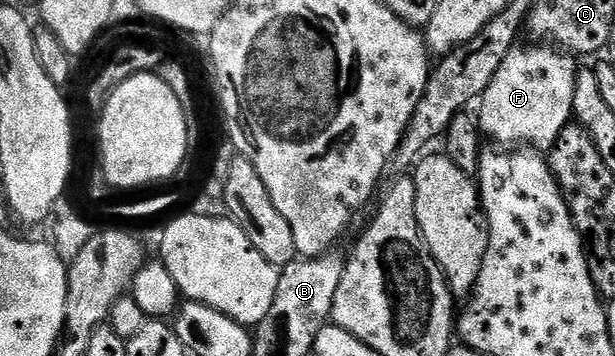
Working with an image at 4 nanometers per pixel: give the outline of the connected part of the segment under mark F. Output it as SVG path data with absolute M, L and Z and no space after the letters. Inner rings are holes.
M523 44L515 45L514 49L508 52L508 56L504 56L504 64L500 64L500 68L496 68L496 76L492 76L492 84L488 84L488 88L484 91L480 101L477 103L476 109L476 125L487 139L490 138L491 143L497 144L502 148L533 148L538 152L549 151L552 144L556 144L556 136L560 136L560 132L565 126L571 125L572 115L574 113L574 88L576 73L575 59L571 55L563 52L561 49L555 48L550 44L530 44L534 46L522 46Z

